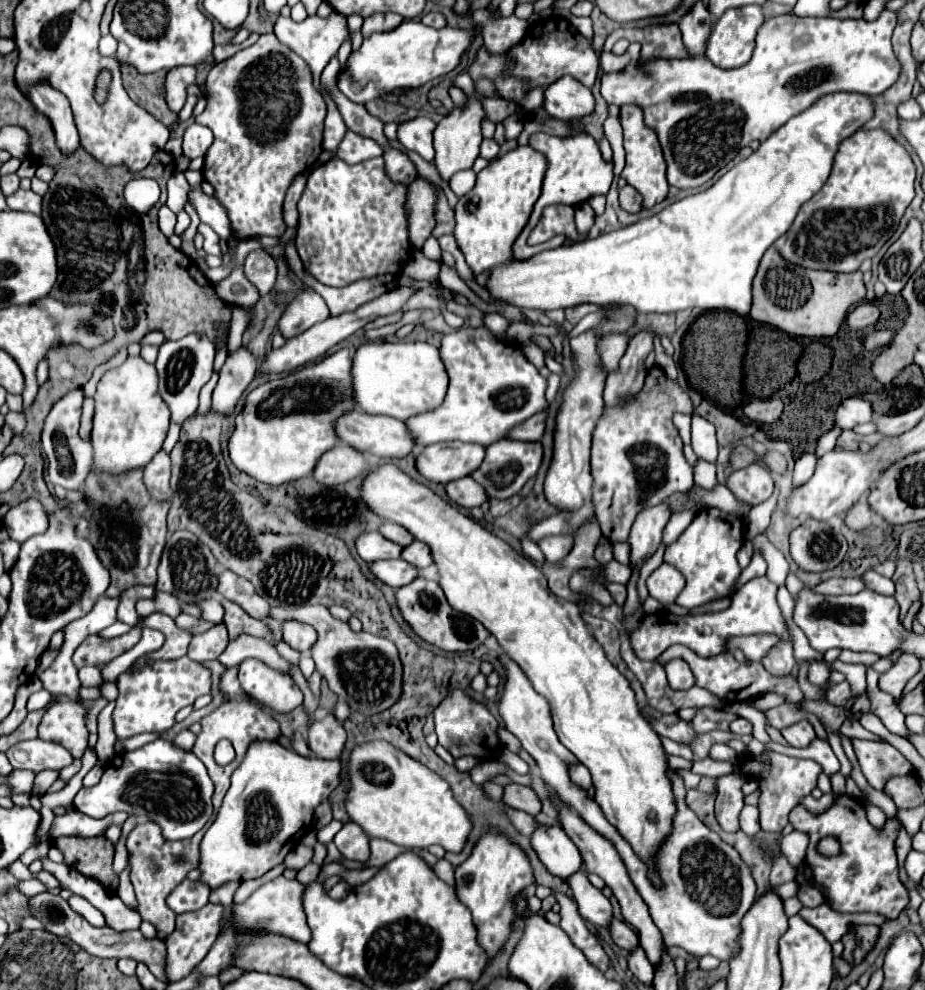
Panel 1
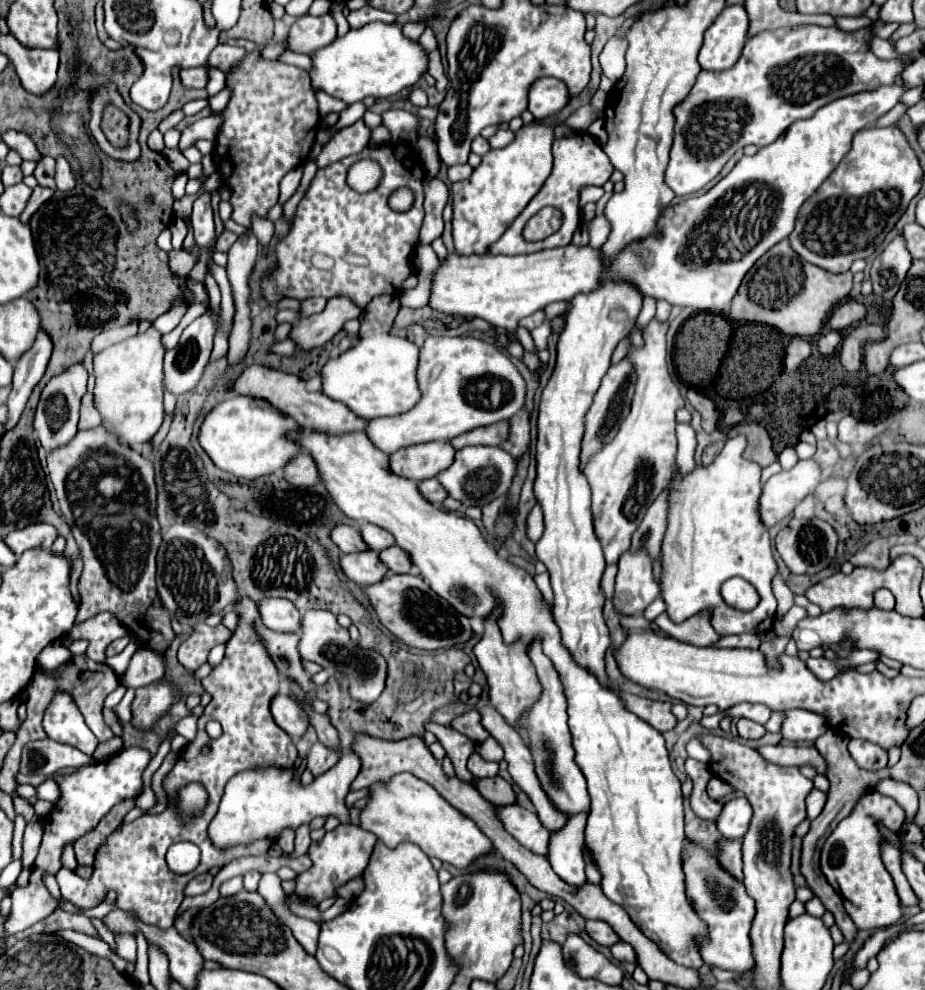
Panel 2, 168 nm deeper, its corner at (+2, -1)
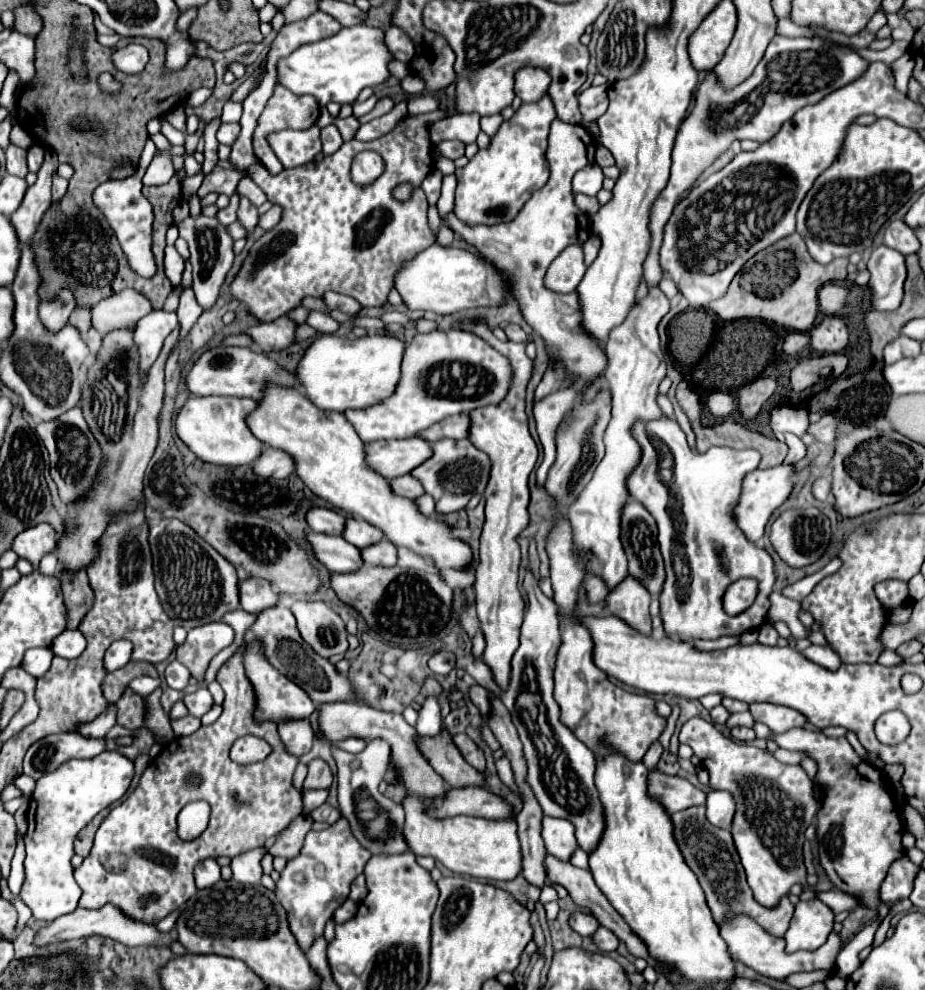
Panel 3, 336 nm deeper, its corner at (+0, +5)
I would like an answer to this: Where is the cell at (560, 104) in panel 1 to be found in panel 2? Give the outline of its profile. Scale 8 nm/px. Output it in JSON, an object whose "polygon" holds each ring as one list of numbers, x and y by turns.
{"polygon":[[543,77,535,81,529,93,529,111,535,119,547,119,559,113,571,101,571,93,561,79]]}

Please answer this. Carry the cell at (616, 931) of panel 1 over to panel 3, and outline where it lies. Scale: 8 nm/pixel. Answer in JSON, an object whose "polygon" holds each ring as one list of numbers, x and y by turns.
{"polygon":[[573,911,569,917,569,927,573,931,577,931,581,937,589,937,593,935,593,929,597,929,597,919,591,913,583,913,583,911]]}

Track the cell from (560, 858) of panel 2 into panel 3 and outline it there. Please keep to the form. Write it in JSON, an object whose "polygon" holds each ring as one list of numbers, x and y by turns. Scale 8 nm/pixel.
{"polygon":[[543,817,541,837,545,841,547,853,557,855,557,859,561,861,569,861,569,857,577,849,577,839,573,839,573,825,565,819]]}

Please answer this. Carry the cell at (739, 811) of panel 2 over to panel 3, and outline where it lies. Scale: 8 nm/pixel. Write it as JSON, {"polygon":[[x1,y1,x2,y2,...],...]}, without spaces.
{"polygon":[[709,791,705,807,711,825,729,829,729,823,733,821,733,797,727,791]]}

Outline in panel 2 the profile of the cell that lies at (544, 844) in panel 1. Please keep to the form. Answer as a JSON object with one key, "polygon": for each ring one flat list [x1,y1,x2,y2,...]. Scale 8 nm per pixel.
{"polygon":[[507,805,507,807,499,807,499,819,523,847,531,849,541,857,549,857,551,831,545,829,537,813,527,811,519,805]]}

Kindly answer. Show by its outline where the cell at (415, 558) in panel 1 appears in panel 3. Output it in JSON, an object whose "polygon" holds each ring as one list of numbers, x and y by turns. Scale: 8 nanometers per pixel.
{"polygon":[[379,541,375,545,361,549,361,559,365,565,393,567,397,563,397,549,391,541]]}

